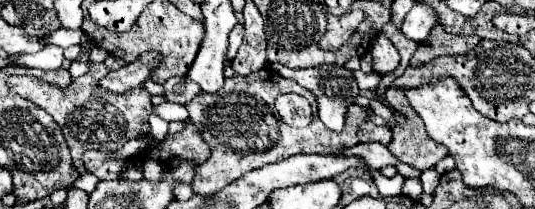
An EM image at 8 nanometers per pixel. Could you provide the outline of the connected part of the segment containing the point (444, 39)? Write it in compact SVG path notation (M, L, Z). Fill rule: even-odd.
M436 24L426 40L418 44L418 50L410 58L410 66L422 66L430 62L436 56L448 56L448 54L468 54L472 48L480 44L478 36L454 36L444 32L440 24Z

